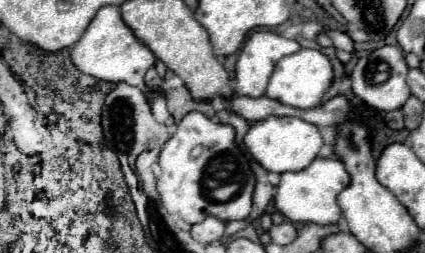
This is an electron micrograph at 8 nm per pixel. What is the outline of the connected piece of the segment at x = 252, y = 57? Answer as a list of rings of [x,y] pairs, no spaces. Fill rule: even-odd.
[[[253,32],[241,48],[235,66],[235,92],[239,96],[261,98],[275,64],[297,50],[301,50],[297,40],[283,38],[275,32]]]

